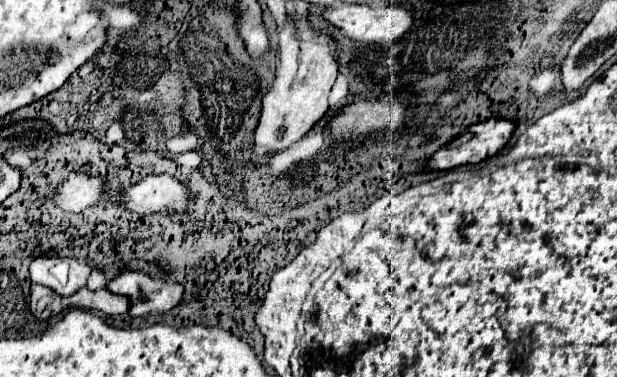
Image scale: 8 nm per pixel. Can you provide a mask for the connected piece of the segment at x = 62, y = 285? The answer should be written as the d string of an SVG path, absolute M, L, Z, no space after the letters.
M37 258L31 266L31 282L49 286L59 296L71 296L85 286L91 268L75 258Z

